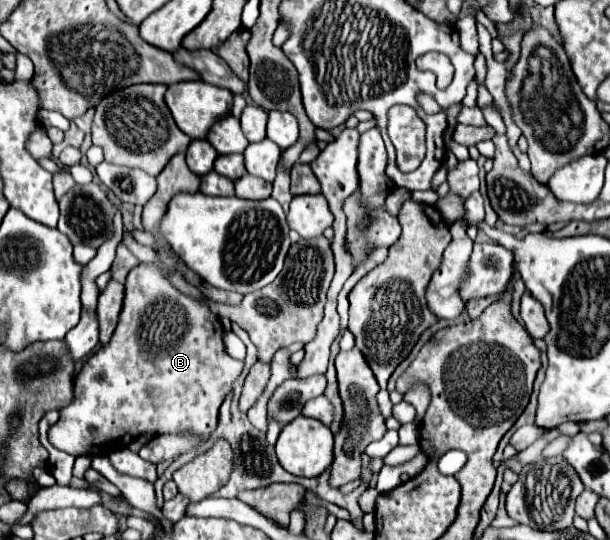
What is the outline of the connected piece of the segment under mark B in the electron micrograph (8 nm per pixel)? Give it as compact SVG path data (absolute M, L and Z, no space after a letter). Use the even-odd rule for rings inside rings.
M178 153L172 157L172 161L164 167L164 171L158 175L158 191L154 197L144 205L142 211L142 225L148 233L152 233L158 241L158 261L146 265L136 265L126 279L126 293L124 293L124 305L120 313L118 327L110 339L110 343L102 349L98 349L82 367L74 381L74 399L68 407L60 411L60 419L56 425L50 427L48 439L50 443L66 451L74 457L80 455L98 455L98 453L110 453L112 449L128 445L134 437L144 433L182 433L182 431L194 431L202 437L210 437L212 431L218 425L218 409L224 401L224 397L232 391L232 383L242 373L244 363L232 359L222 343L224 327L220 319L210 311L210 307L194 299L190 295L184 295L180 289L174 287L174 283L164 275L164 269L170 269L178 273L178 265L174 265L174 251L166 245L166 239L162 237L158 225L162 223L162 217L166 215L168 203L176 193L182 191L198 191L200 177L194 175L184 159L184 153Z

